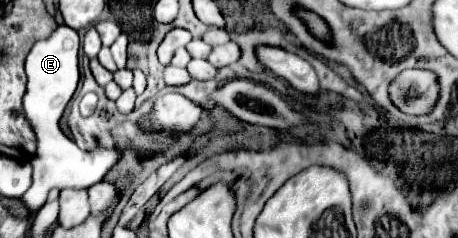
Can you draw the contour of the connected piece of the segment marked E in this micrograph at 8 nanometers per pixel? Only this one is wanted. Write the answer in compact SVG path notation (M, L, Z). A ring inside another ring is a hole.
M60 25L48 39L36 41L32 51L26 57L28 83L26 83L26 93L22 99L22 109L32 131L36 131L36 155L30 159L32 187L20 200L30 215L40 211L40 205L48 201L48 193L52 189L58 189L58 191L88 189L104 181L106 173L122 159L122 151L118 151L116 147L110 147L110 149L94 147L90 151L84 151L72 139L68 139L58 127L58 121L72 93L76 91L78 79L80 79L78 49L80 49L78 33L66 25Z

